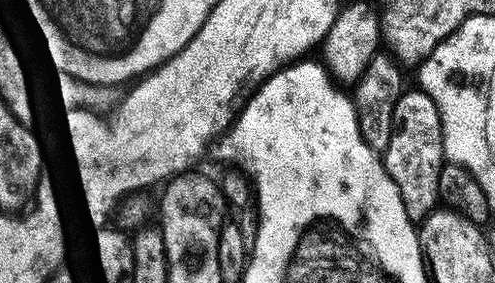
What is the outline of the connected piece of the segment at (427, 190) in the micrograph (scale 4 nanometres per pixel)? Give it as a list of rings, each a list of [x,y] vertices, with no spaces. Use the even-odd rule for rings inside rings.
[[[405,89],[398,104],[394,104],[390,144],[382,151],[382,157],[386,172],[390,172],[390,180],[398,184],[402,204],[406,204],[406,216],[410,216],[410,220],[417,224],[423,222],[441,201],[438,176],[446,164],[438,108],[423,90]]]

